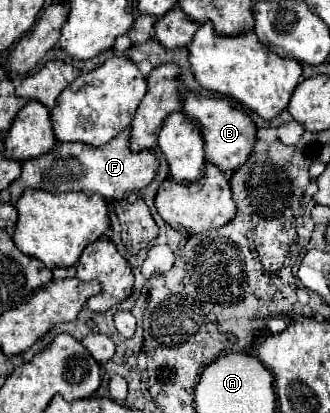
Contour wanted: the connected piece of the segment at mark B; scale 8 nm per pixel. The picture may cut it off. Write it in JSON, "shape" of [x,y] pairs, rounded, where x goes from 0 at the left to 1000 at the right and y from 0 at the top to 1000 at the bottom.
{"shape":[[[588,223],[558,228],[558,276],[570,276],[582,291],[594,291],[612,305],[618,368],[630,392],[655,397],[673,416],[691,416],[691,412],[709,416],[733,397],[745,397],[745,387],[770,363],[776,315],[782,315],[782,305],[758,291],[758,281],[703,262],[685,237],[636,237]]]}

